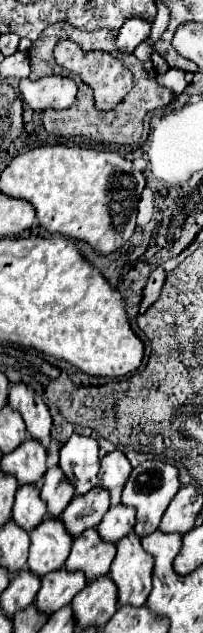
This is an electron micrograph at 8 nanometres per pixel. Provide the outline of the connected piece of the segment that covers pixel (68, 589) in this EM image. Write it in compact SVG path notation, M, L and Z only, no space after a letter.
M61 567L59 571L51 571L41 579L41 589L35 597L35 605L43 613L55 613L63 605L71 603L71 599L87 585L87 577L81 571L67 571Z

